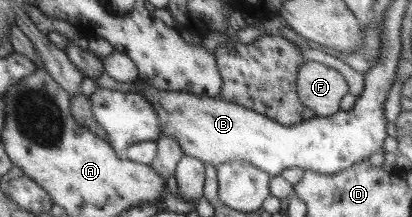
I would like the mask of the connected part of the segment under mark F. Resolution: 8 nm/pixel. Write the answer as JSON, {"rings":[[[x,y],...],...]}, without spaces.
{"rings":[[[318,61],[303,62],[299,68],[296,82],[299,99],[303,102],[305,108],[312,109],[317,116],[327,117],[337,113],[340,110],[340,99],[343,99],[343,96],[350,95],[344,75],[333,67]]]}

